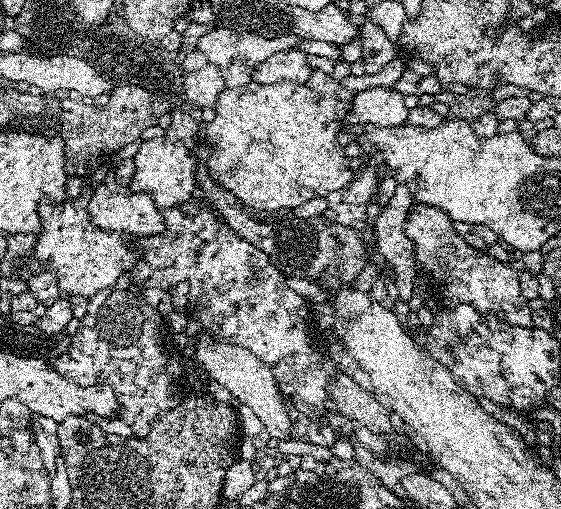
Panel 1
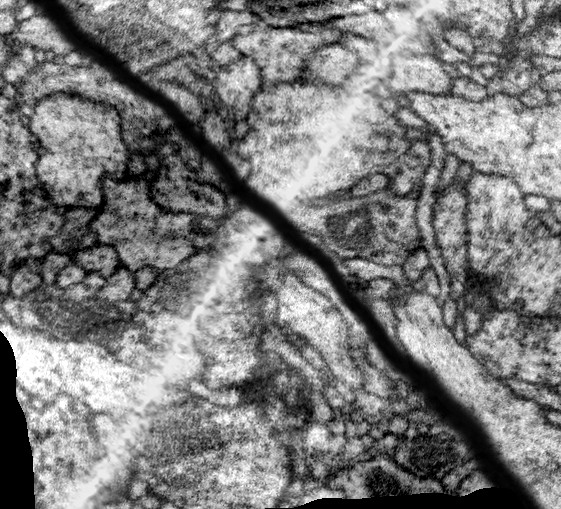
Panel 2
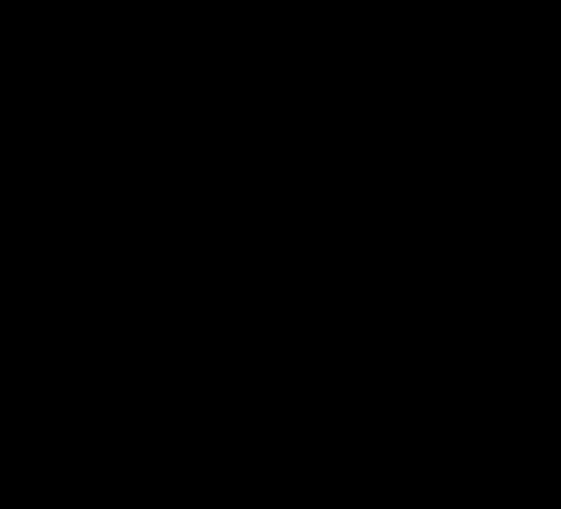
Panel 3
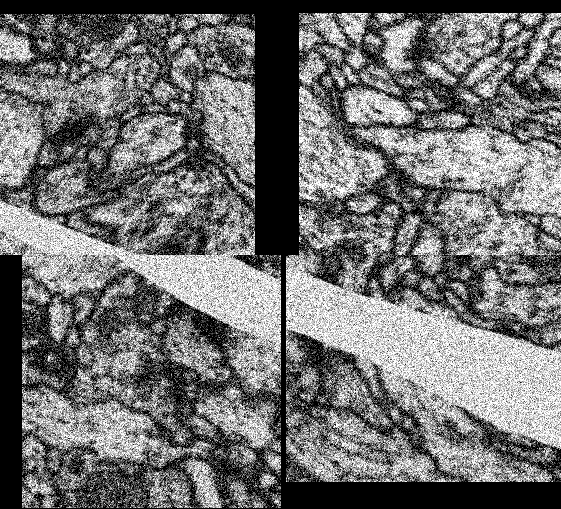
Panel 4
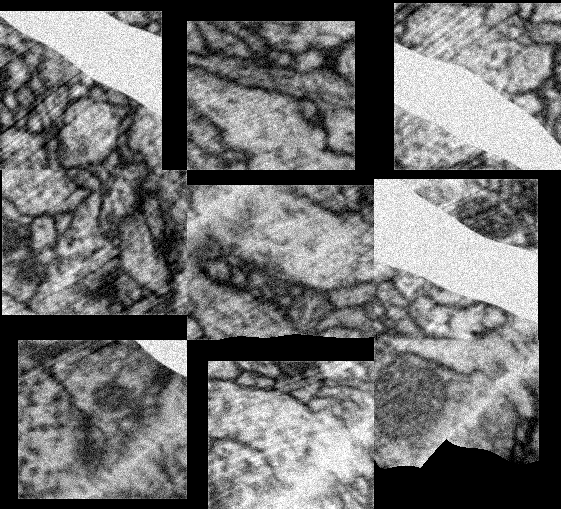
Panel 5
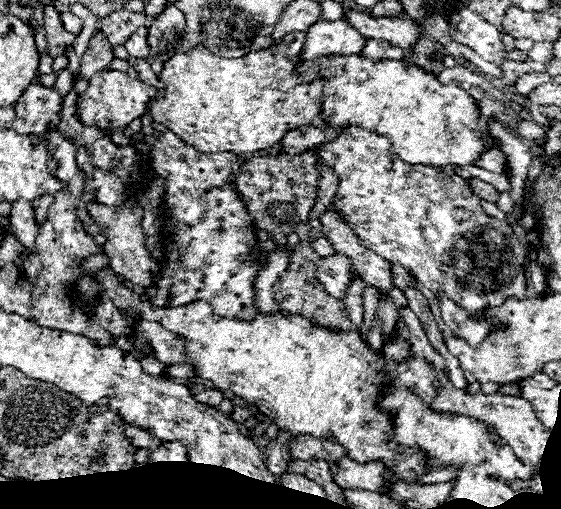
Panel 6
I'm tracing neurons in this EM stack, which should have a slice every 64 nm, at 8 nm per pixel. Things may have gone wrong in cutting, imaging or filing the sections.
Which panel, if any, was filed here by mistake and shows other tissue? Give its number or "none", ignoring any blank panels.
none

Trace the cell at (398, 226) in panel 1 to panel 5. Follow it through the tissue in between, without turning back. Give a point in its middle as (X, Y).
(178, 404)

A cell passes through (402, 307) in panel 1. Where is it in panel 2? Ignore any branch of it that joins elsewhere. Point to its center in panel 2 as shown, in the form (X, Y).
(450, 311)

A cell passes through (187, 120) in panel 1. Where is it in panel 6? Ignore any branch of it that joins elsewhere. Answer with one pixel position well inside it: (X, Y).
(137, 47)

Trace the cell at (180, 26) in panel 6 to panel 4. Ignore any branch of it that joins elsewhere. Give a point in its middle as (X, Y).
(188, 65)

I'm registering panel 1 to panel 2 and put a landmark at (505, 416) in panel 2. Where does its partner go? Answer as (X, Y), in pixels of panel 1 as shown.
(475, 439)

